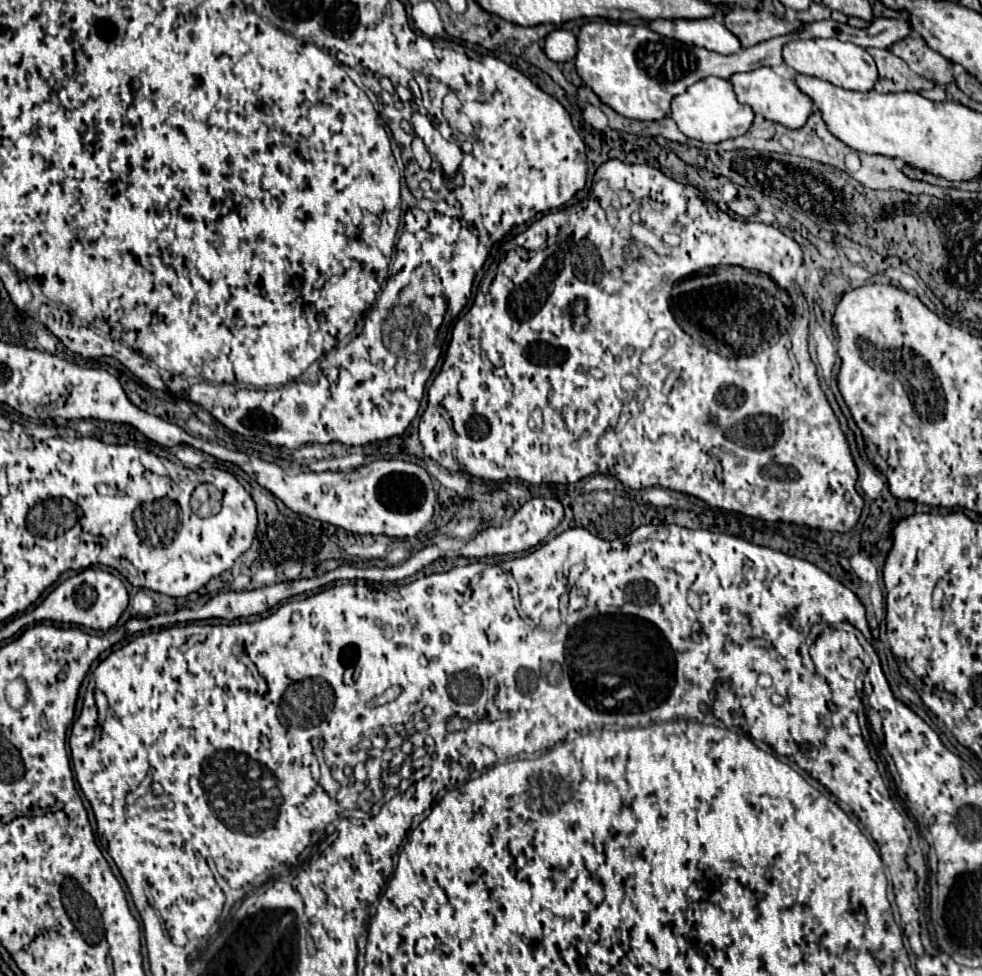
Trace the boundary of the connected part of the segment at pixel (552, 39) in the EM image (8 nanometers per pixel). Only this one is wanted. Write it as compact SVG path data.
M553 30L551 34L547 34L543 50L553 62L567 62L577 54L577 40L569 30Z

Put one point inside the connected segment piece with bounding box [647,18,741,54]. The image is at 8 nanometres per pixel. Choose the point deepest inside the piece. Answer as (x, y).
(706, 32)

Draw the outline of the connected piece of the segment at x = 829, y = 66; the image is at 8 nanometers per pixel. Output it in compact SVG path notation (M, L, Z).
M813 38L813 40L793 40L785 44L783 60L789 68L793 68L799 74L815 76L821 80L827 80L835 86L841 86L845 90L857 90L857 92L869 92L873 90L877 82L877 68L873 62L873 56L853 44L853 42L841 42L837 38Z

